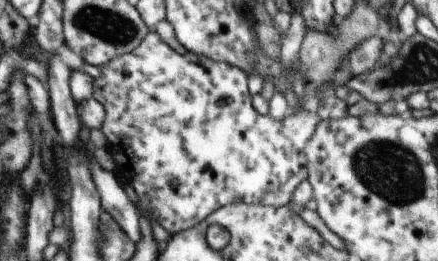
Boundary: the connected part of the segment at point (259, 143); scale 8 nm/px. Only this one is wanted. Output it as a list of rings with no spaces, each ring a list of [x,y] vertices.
[[[148,31],[143,40],[131,52],[117,56],[101,68],[101,74],[91,80],[91,97],[97,100],[106,112],[105,122],[100,128],[101,133],[109,141],[109,146],[116,144],[121,147],[126,155],[127,162],[123,162],[123,168],[127,172],[128,184],[137,196],[135,208],[138,215],[146,217],[151,222],[159,224],[170,235],[182,232],[201,220],[206,220],[211,212],[227,204],[263,204],[272,208],[285,207],[289,199],[293,197],[295,188],[305,180],[309,168],[305,168],[306,154],[303,154],[309,142],[310,136],[314,134],[314,128],[320,119],[315,113],[301,111],[293,114],[286,113],[279,120],[272,119],[269,115],[259,114],[250,101],[251,95],[247,91],[247,75],[240,68],[227,65],[223,62],[213,62],[205,56],[197,56],[193,52],[186,51],[185,54],[177,54],[165,44],[154,31]]]

